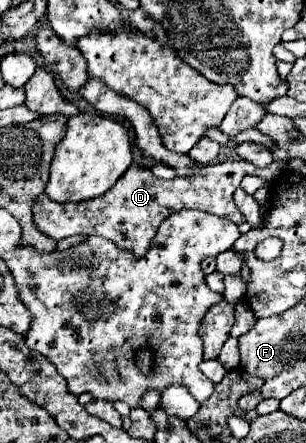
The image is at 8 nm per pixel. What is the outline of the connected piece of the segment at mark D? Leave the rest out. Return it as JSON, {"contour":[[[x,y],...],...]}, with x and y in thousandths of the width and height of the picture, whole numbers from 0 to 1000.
{"contour":[[[732,363],[706,372],[654,377],[634,395],[575,400],[536,409],[497,395],[484,377],[425,372],[425,386],[386,404],[386,413],[320,449],[288,449],[268,458],[176,458],[150,436],[118,449],[105,467],[105,494],[124,521],[196,544],[229,530],[327,530],[373,544],[399,562],[425,562],[444,576],[471,576],[536,494],[569,476],[647,472],[712,490],[739,490],[758,503],[797,503],[791,481],[765,463],[765,431],[784,422],[791,400],[804,395],[869,395],[869,404],[902,404],[928,381],[928,368],[895,363],[889,372],[843,381],[804,363]]]}

